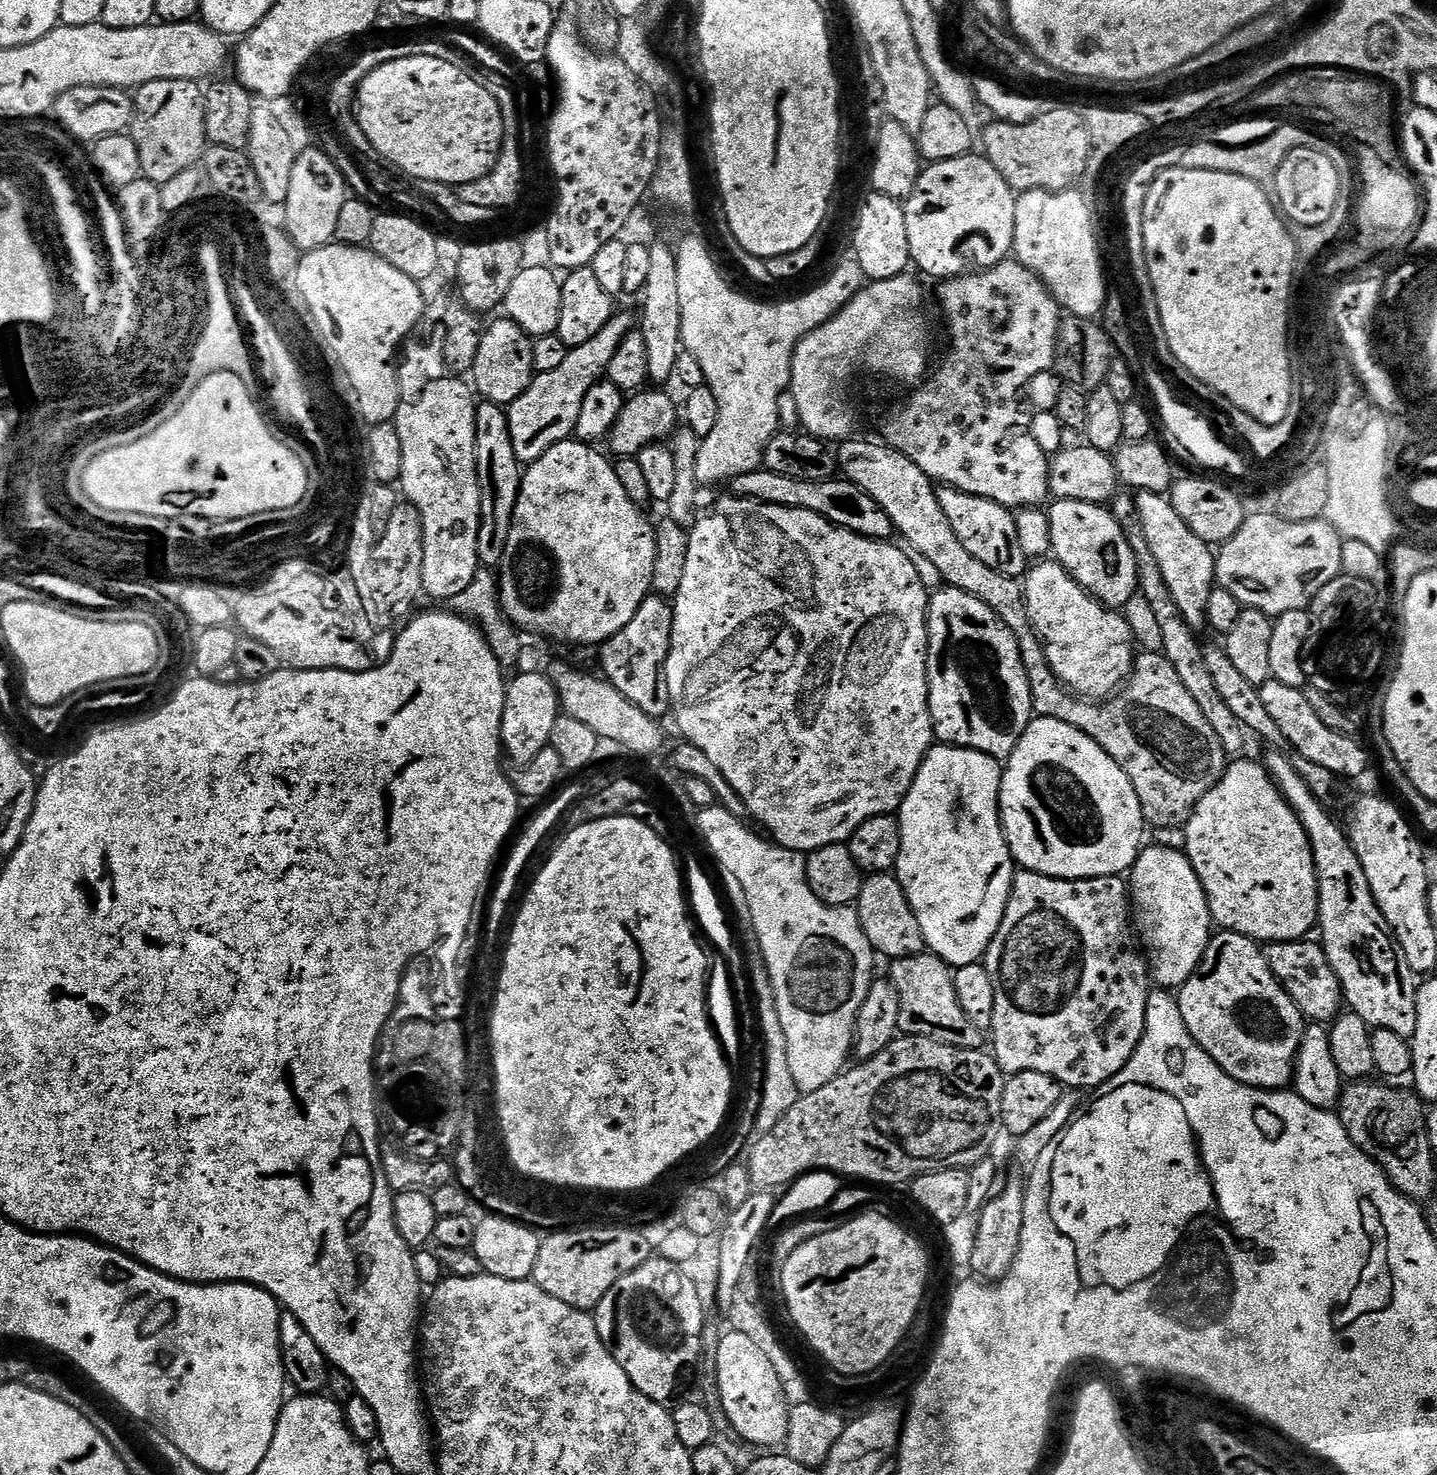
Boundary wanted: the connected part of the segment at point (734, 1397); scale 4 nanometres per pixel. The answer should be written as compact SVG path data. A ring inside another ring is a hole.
M728 1330L721 1340L715 1341L718 1390L721 1394L722 1406L726 1410L733 1433L741 1436L748 1444L757 1444L760 1450L772 1450L775 1444L783 1445L787 1438L788 1414L790 1401L784 1397L785 1381L778 1378L773 1363L766 1358L766 1353L757 1347L753 1340L745 1335Z

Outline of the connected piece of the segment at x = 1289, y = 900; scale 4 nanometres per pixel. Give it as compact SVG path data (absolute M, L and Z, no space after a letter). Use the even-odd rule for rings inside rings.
M1233 759L1224 769L1224 777L1196 804L1196 808L1192 811L1192 816L1184 828L1186 846L1183 851L1186 853L1189 862L1194 866L1194 870L1204 887L1204 892L1208 895L1208 908L1212 912L1212 919L1221 929L1237 932L1257 942L1302 940L1311 933L1308 932L1311 928L1313 931L1317 927L1320 910L1316 867L1314 866L1312 851L1310 850L1310 842L1306 838L1306 830L1302 826L1302 822L1298 822L1294 810L1290 810L1290 806L1282 798L1282 794L1277 790L1276 784L1268 774L1268 769L1264 767L1263 763L1256 761L1255 764L1252 760L1244 759Z

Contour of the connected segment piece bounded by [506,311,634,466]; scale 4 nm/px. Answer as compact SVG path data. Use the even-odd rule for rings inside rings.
M617 311L590 338L590 342L582 342L582 346L569 348L566 362L554 370L546 370L533 375L532 384L526 394L519 396L514 403L507 405L508 425L510 426L510 442L514 442L514 454L521 465L533 464L550 446L569 439L576 431L576 423L581 413L583 399L590 388L599 384L608 375L610 361L618 354L618 346L634 330L634 316L628 312Z

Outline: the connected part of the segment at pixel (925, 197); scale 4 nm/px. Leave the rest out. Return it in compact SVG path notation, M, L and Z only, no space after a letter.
M969 154L967 156L959 156L953 160L947 160L946 162L928 164L921 171L918 182L914 186L914 190L909 194L908 199L903 201L904 213L906 214L906 238L910 238L912 264L915 267L920 267L926 275L937 276L937 281L943 282L951 280L953 276L969 275L973 270L993 268L995 264L1000 264L1003 260L1009 259L1010 253L1013 251L1016 197L1017 193L1013 192L1012 187L1006 182L1006 178L1002 178L1002 174L998 174L998 170L994 170L994 166L983 155Z

